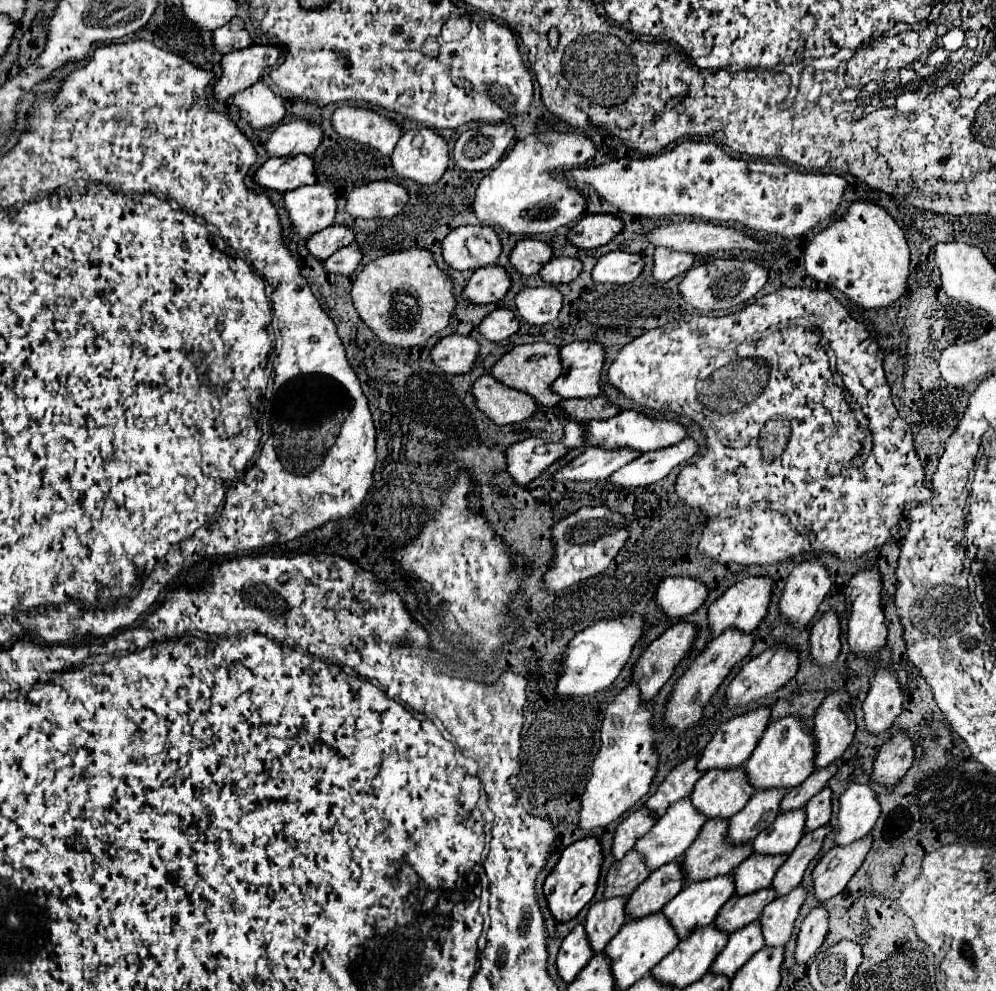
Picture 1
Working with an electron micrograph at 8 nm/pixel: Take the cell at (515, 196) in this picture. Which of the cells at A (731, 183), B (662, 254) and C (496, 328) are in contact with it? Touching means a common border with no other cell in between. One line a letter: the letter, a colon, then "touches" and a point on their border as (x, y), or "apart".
A: touches (576, 168)
B: apart
C: apart

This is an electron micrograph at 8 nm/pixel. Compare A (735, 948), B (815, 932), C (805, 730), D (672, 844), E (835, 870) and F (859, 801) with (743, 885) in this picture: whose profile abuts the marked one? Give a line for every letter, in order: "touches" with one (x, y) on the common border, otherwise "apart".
A: apart
B: apart
C: apart
D: apart
E: apart
F: apart

